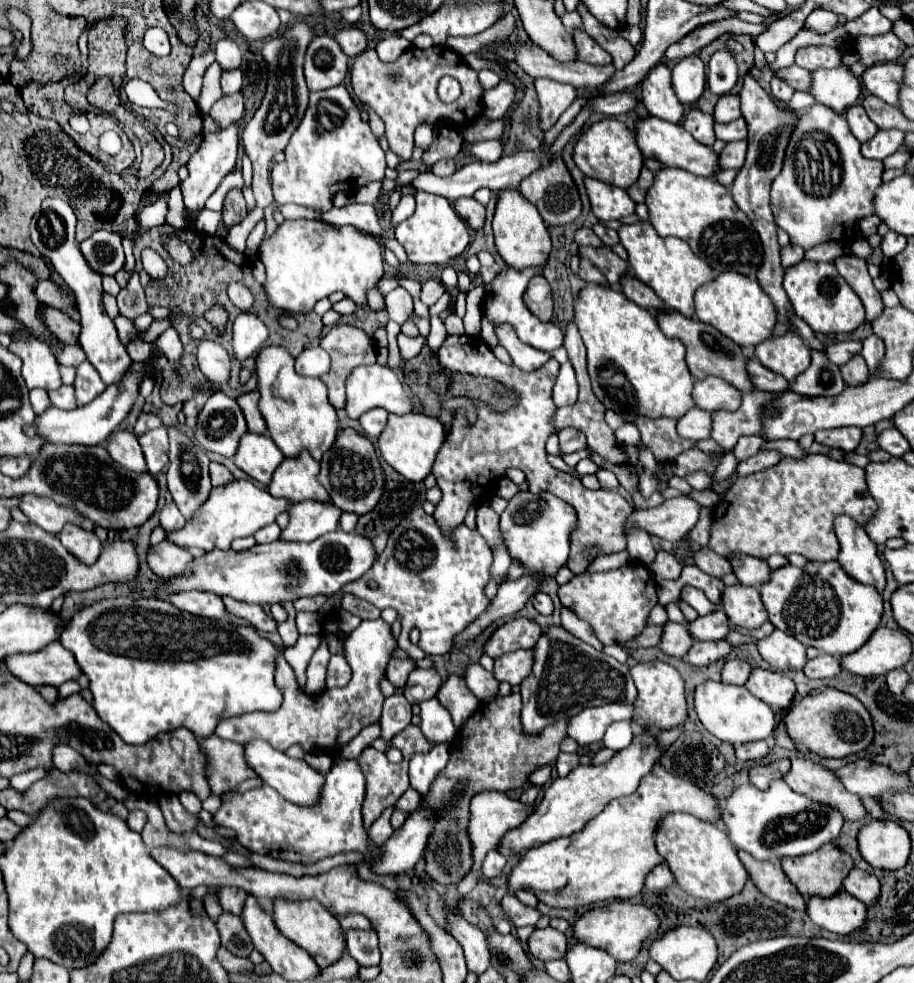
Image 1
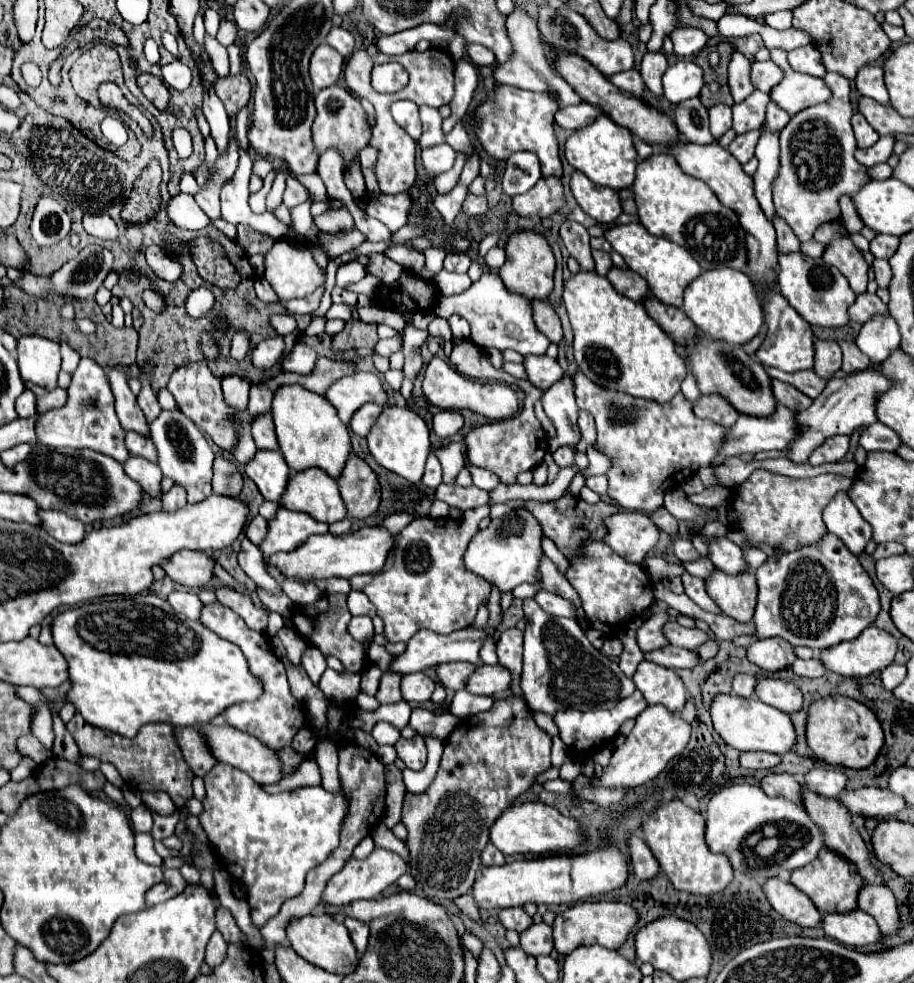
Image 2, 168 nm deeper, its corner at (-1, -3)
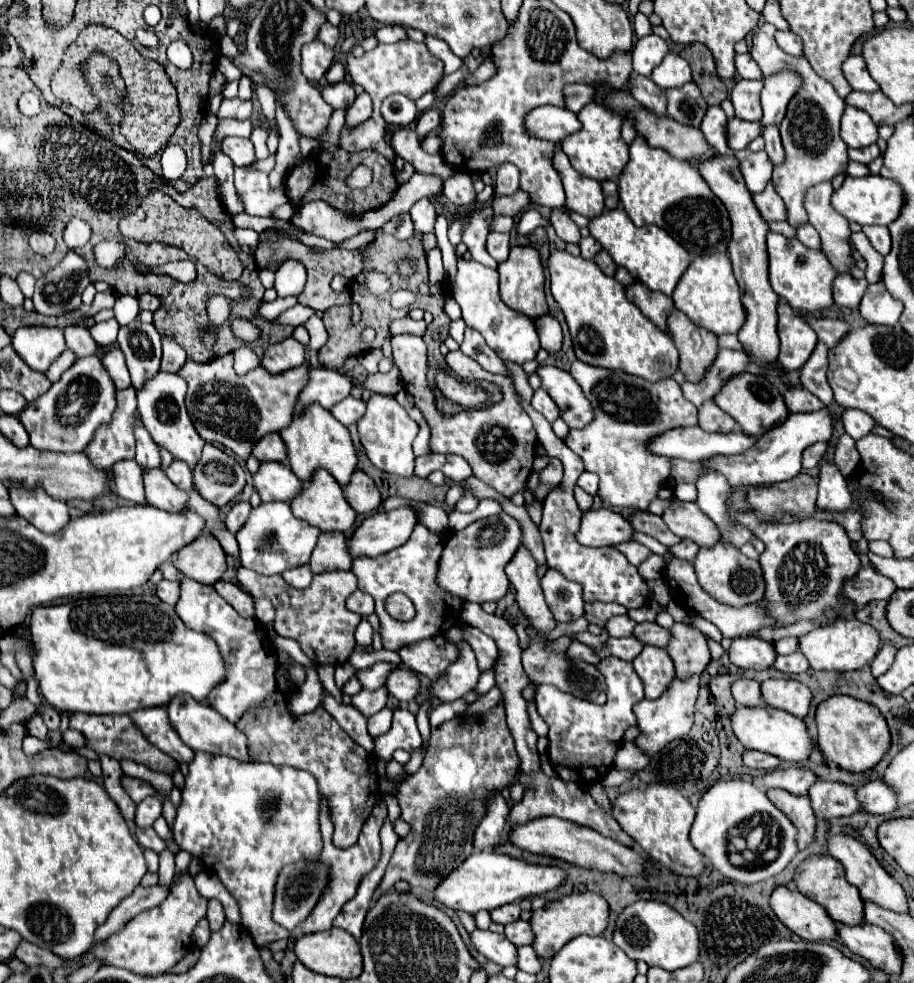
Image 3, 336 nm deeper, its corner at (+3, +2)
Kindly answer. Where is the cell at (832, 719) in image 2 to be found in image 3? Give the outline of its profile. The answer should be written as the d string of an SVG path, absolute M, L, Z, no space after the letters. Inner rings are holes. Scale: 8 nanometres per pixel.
M832 696L816 710L818 722L818 748L830 762L836 762L848 772L866 772L874 768L890 750L890 730L876 706L856 700L852 696Z

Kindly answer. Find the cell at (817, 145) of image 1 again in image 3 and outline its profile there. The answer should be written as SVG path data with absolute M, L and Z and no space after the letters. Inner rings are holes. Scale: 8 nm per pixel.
M762 24L754 34L750 54L756 60L756 64L760 66L764 78L774 76L776 72L782 72L782 70L794 70L802 78L802 86L792 96L786 116L780 124L780 136L782 136L782 144L784 144L788 158L784 160L784 166L776 166L774 174L772 174L776 192L782 196L782 200L786 204L788 222L792 226L798 226L808 220L804 214L804 204L802 204L804 190L808 190L808 186L814 186L816 182L832 180L836 174L846 170L848 146L840 138L840 118L844 114L846 104L836 94L834 86L830 82L826 82L824 78L820 78L812 70L810 62L804 56L790 56L784 50L780 50L774 42L774 32L776 32L776 28L772 24Z

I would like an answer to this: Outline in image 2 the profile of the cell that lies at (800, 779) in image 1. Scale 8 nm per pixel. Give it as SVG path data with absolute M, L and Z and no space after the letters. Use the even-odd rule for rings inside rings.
M802 787L802 803L804 803L804 809L808 811L808 815L812 815L812 819L816 819L816 823L820 823L820 827L824 827L826 847L832 849L832 851L838 851L842 857L856 863L856 867L858 867L858 871L860 871L860 875L864 877L866 883L882 883L876 867L868 859L868 849L866 849L862 837L860 837L860 833L856 831L854 823L852 823L850 811L838 799L826 799L826 797L810 791L808 787Z

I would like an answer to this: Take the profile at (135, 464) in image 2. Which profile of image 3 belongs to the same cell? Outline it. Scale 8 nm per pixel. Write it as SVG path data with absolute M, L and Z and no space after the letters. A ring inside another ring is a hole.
M148 470L148 474L144 474L144 490L148 504L160 510L172 514L186 514L190 510L188 508L190 492L174 486L172 480L162 470Z

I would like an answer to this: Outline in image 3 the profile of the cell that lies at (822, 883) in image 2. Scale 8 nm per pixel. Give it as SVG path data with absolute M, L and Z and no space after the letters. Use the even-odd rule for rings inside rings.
M812 856L808 860L804 860L794 874L794 884L796 888L806 896L812 898L814 902L818 902L834 922L844 924L844 926L860 926L864 924L864 904L862 898L856 890L856 886L852 886L846 880L846 870L844 866L840 866L838 860L834 860L832 856Z

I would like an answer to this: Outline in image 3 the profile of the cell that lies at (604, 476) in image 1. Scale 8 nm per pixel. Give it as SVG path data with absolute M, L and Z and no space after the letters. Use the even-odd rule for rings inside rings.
M582 472L578 478L578 486L594 496L598 492L598 476L592 472Z

